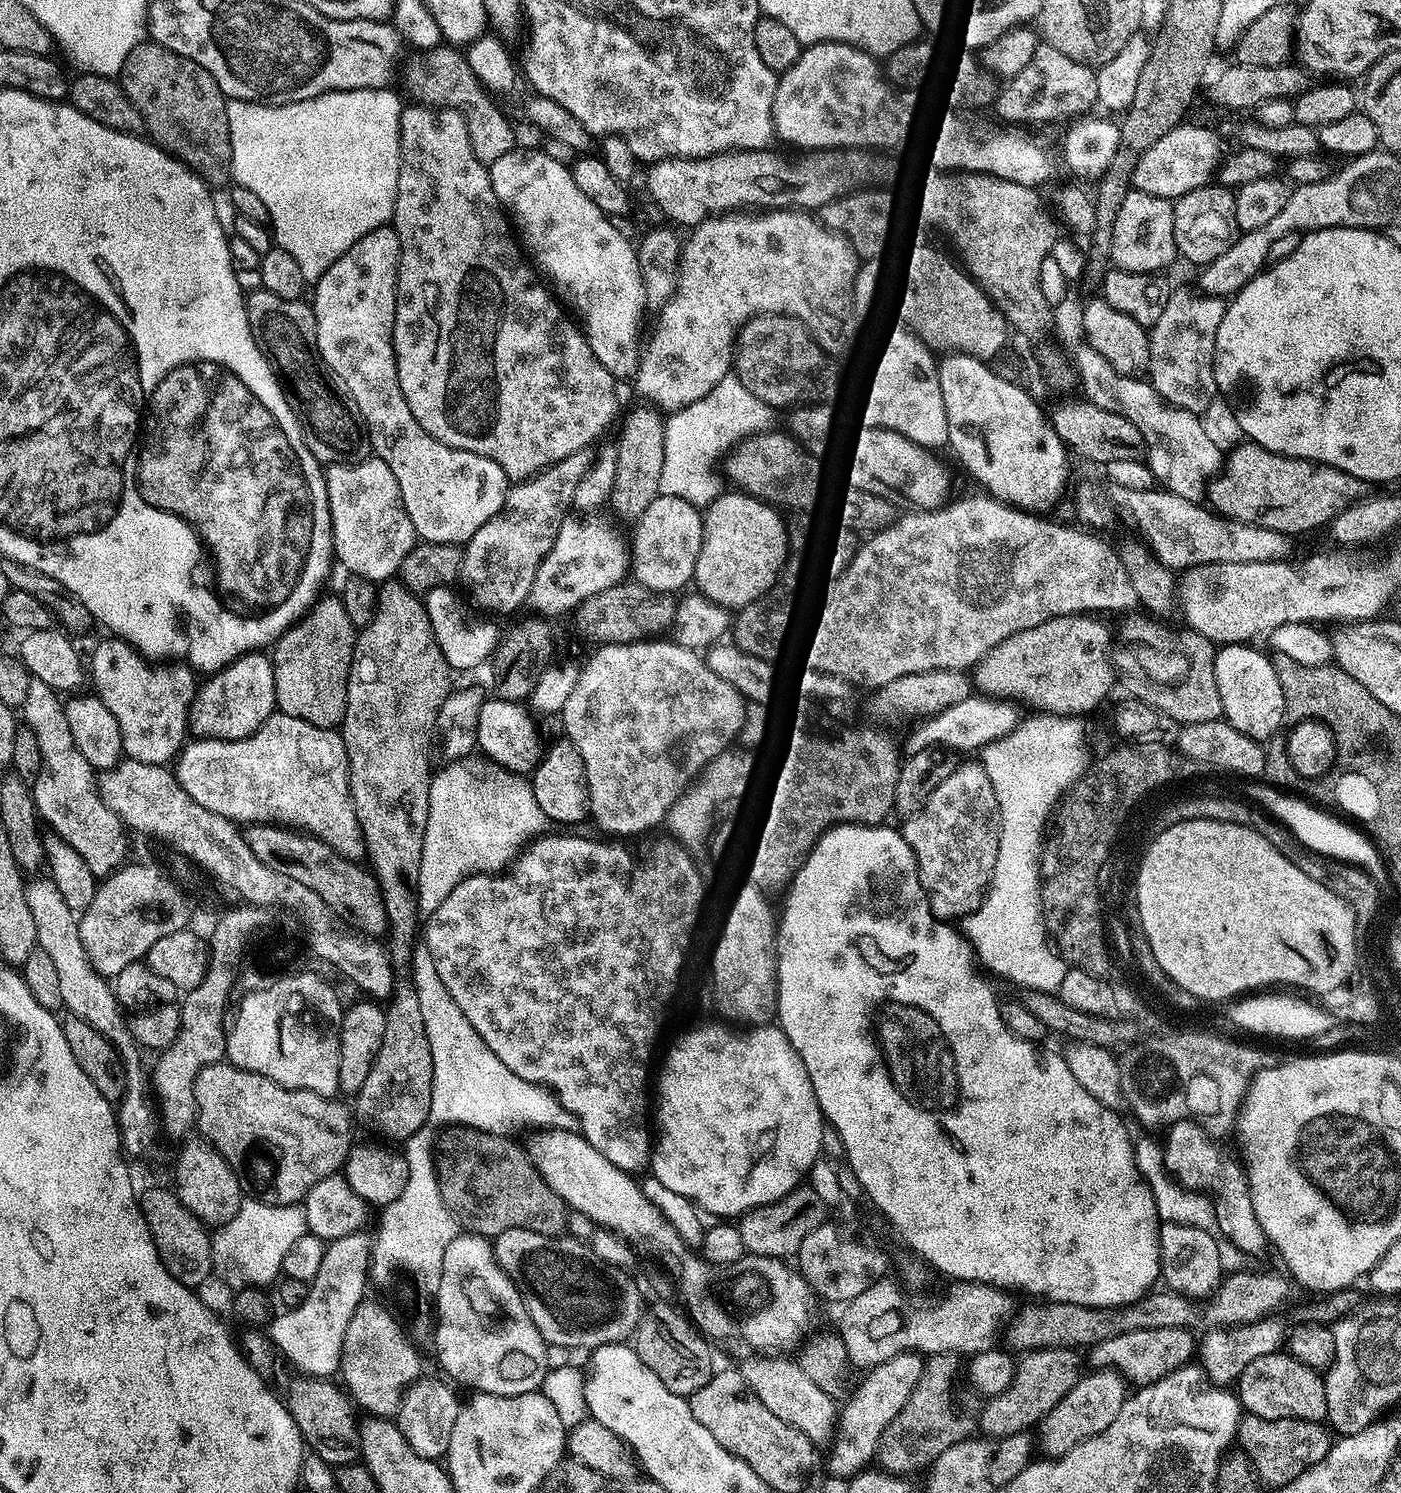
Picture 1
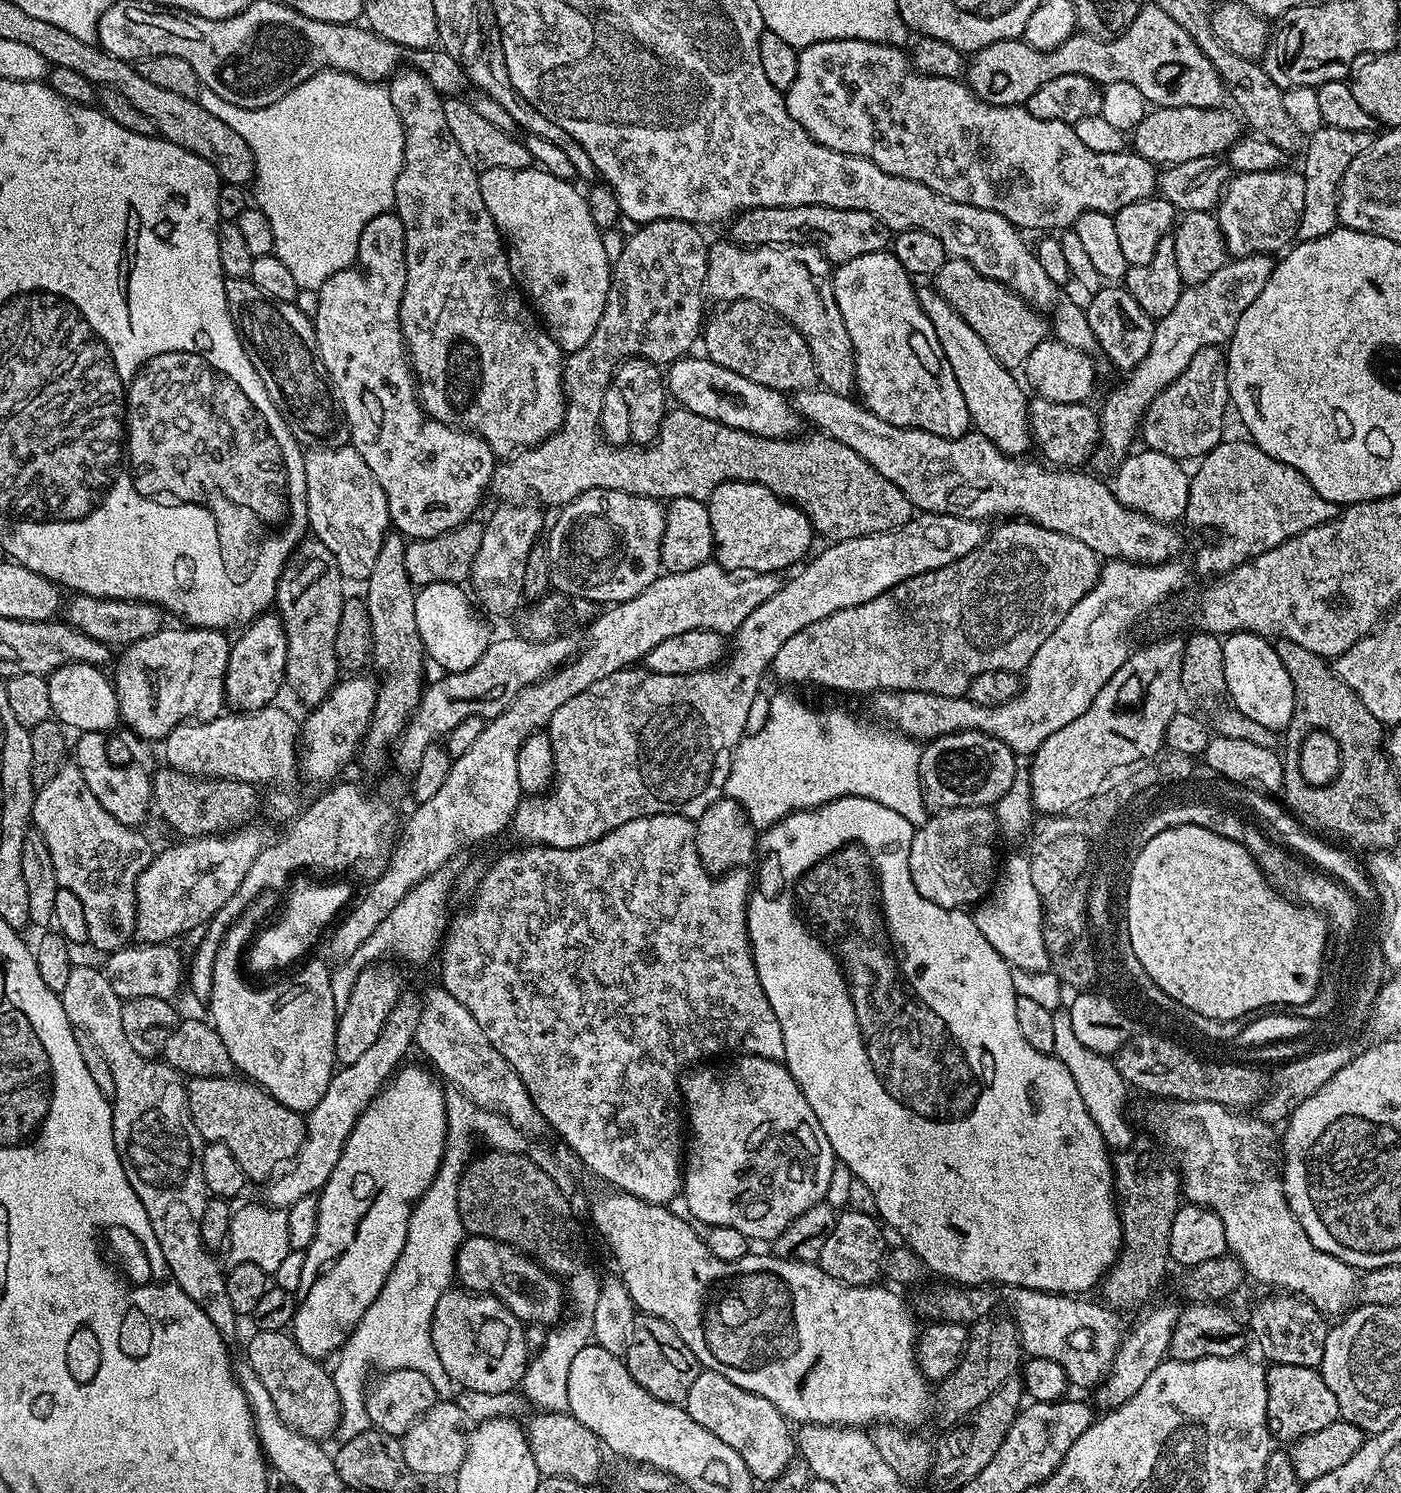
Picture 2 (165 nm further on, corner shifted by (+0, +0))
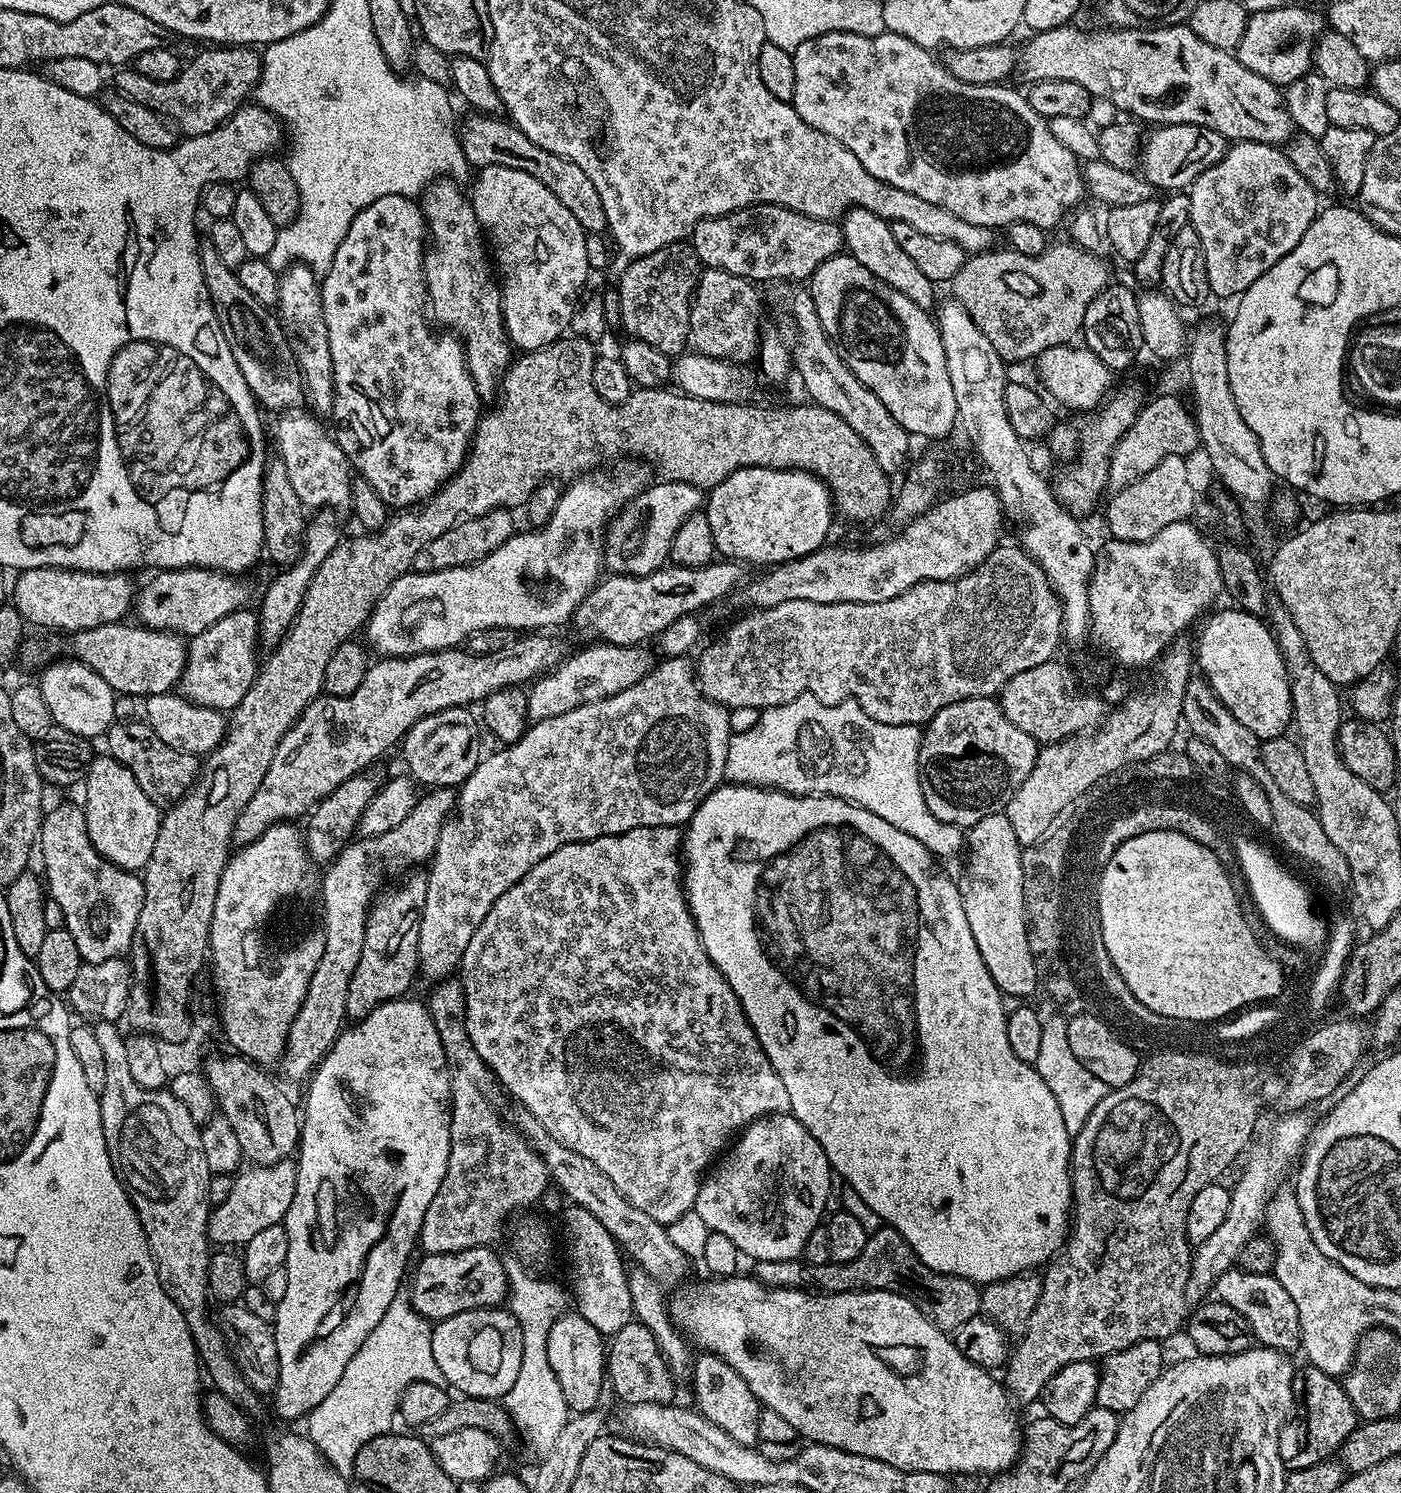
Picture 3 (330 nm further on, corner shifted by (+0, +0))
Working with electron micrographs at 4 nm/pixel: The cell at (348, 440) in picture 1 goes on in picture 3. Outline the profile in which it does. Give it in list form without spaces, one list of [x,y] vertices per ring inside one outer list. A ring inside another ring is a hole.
[[[201,239],[200,261],[210,302],[218,314],[218,322],[226,334],[234,362],[238,362],[238,370],[242,370],[242,378],[246,378],[246,386],[250,386],[257,405],[264,410],[269,408],[275,414],[299,409],[306,400],[304,377],[300,374],[296,355],[292,353],[292,345],[286,338],[284,327],[280,325],[279,315],[243,289],[234,269],[226,266],[218,250],[214,250],[212,240]]]

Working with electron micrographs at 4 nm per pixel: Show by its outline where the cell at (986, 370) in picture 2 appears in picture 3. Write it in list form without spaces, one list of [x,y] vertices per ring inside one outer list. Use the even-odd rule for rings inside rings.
[[[849,208],[842,217],[842,227],[847,255],[862,262],[862,266],[866,266],[874,278],[882,278],[886,286],[894,286],[898,294],[906,294],[906,298],[910,298],[910,302],[919,308],[928,310],[937,303],[936,292],[932,289],[935,288],[934,282],[926,278],[921,268],[899,248],[889,221],[878,218],[878,214],[870,214],[870,210],[865,208]]]

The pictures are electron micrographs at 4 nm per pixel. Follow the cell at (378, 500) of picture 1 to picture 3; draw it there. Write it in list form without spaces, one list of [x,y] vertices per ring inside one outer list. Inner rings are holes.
[[[289,410],[277,419],[280,421],[276,424],[274,448],[275,451],[276,448],[280,451],[277,452],[279,459],[283,460],[286,466],[286,474],[290,474],[290,486],[294,486],[294,494],[298,494],[305,509],[347,509],[352,503],[354,469],[335,438],[329,433],[327,436],[316,422],[317,417],[305,412],[304,410]]]

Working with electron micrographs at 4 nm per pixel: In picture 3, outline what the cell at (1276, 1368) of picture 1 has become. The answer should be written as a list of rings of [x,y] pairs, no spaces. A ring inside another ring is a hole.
[[[1311,1366],[1297,1367],[1292,1374],[1292,1394],[1298,1412],[1304,1415],[1304,1445],[1290,1456],[1292,1468],[1314,1466],[1323,1460],[1331,1460],[1340,1451],[1340,1444],[1354,1431],[1358,1417],[1354,1402],[1346,1394],[1343,1383],[1337,1377]]]

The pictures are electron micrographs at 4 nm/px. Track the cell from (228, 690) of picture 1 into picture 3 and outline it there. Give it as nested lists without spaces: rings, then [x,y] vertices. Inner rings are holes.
[[[317,508],[307,517],[304,525],[304,551],[296,559],[295,564],[287,565],[268,585],[260,596],[260,644],[265,649],[271,650],[280,643],[280,639],[288,633],[288,628],[294,622],[298,610],[304,601],[304,595],[308,592],[308,584],[314,578],[318,566],[330,558],[330,554],[340,545],[342,533],[340,533],[340,520],[335,511],[330,508]]]

